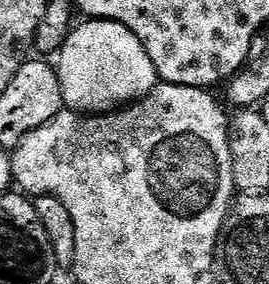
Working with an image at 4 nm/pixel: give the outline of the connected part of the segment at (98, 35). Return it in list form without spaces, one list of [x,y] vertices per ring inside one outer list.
[[[87,19],[73,29],[57,53],[56,71],[62,87],[62,102],[69,111],[79,114],[105,114],[119,111],[147,96],[156,87],[154,64],[143,50],[141,42],[115,20]]]

